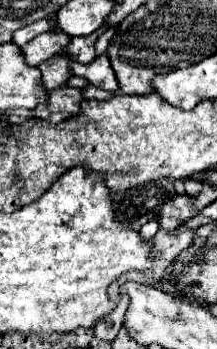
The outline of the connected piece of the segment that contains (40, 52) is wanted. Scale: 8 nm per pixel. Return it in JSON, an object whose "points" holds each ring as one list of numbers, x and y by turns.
{"points":[[62,31,42,33,22,47,22,55,26,61,30,61,30,65,40,65,50,57,54,57,60,49,66,49,68,43,70,37,66,37,66,33,62,35]]}

